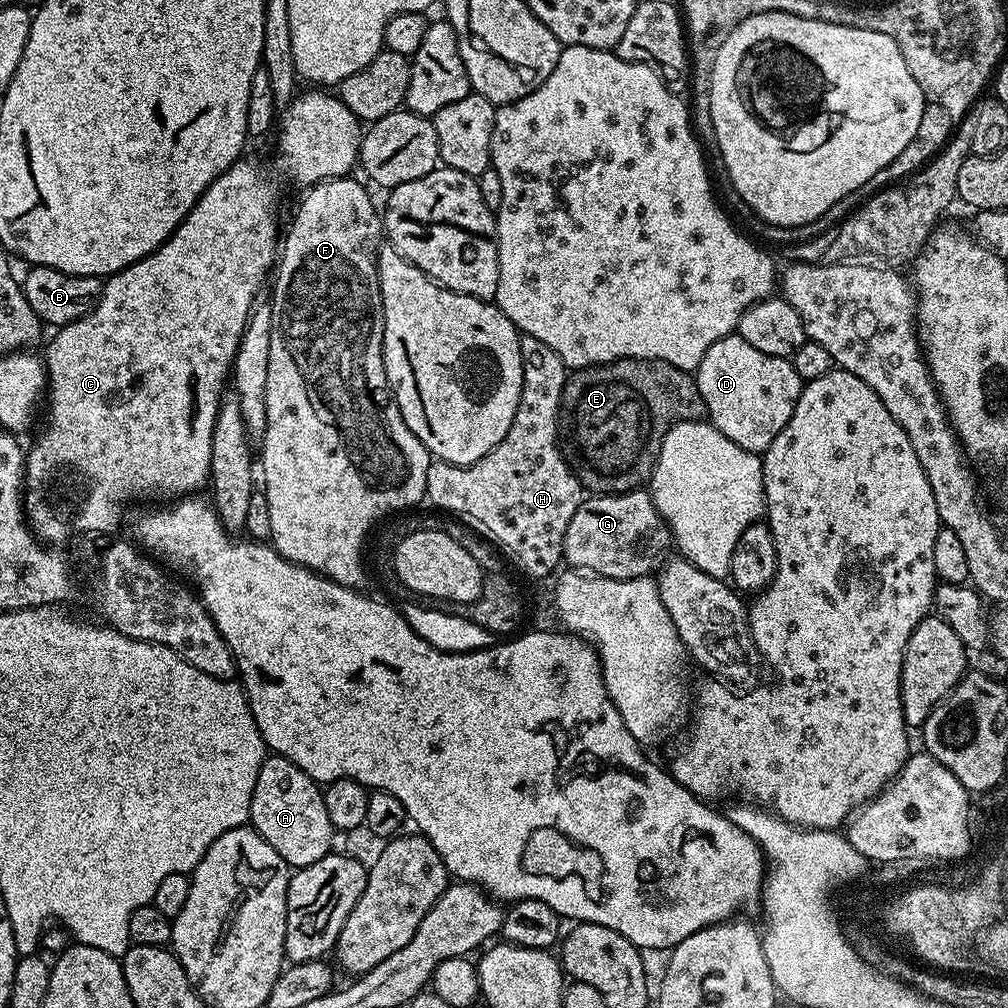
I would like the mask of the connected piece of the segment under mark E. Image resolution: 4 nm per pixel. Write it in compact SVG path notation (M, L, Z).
M615 360L609 364L595 364L593 368L575 369L565 379L564 393L560 399L560 422L558 425L558 443L561 452L564 453L564 460L573 474L580 479L581 486L592 494L615 494L617 492L631 492L649 483L652 471L656 465L656 459L660 453L662 442L666 434L675 424L681 424L687 420L703 421L708 416L708 408L704 404L703 396L699 393L699 386L696 384L696 377L693 373L683 372L678 366L661 360Z

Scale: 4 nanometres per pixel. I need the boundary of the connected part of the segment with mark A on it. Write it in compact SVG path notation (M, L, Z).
M268 754L258 771L250 802L249 821L258 835L288 863L289 869L305 868L333 851L334 829L330 814L326 814L326 802L321 785L311 780L294 762L284 756Z

